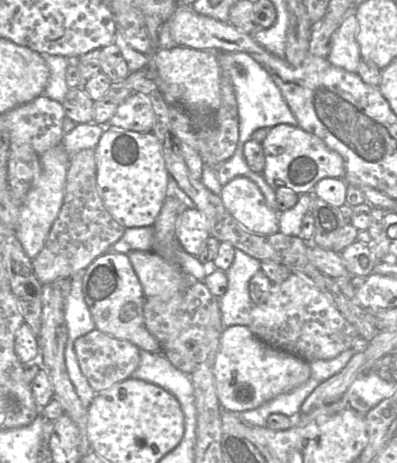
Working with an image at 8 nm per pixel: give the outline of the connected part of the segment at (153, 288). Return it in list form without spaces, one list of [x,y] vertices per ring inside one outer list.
[[[131,251],[128,254],[130,263],[142,286],[145,298],[159,298],[168,301],[176,292],[187,289],[187,277],[175,264],[163,259],[155,251]]]

